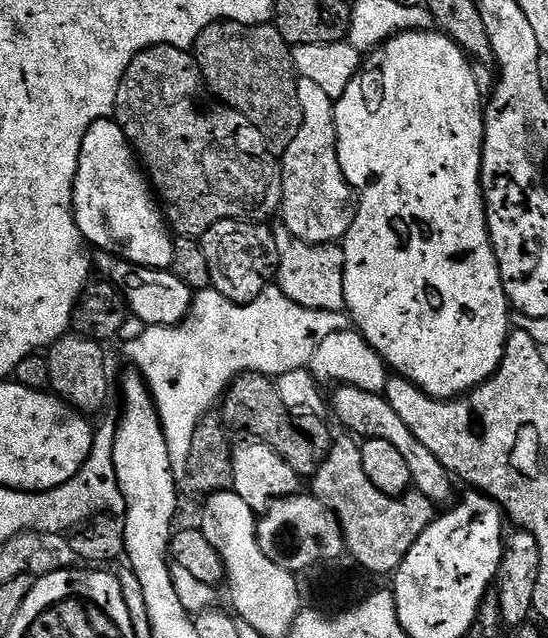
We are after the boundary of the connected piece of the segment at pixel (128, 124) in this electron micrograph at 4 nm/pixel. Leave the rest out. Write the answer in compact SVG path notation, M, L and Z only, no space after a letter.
M177 44L154 45L151 49L140 51L132 59L118 88L112 114L140 158L169 228L182 239L201 239L208 227L221 221L266 223L273 213L275 216L282 208L282 167L279 158L270 152L260 131L256 131L256 127L239 109L198 109L202 93L202 72L193 52L180 49Z

